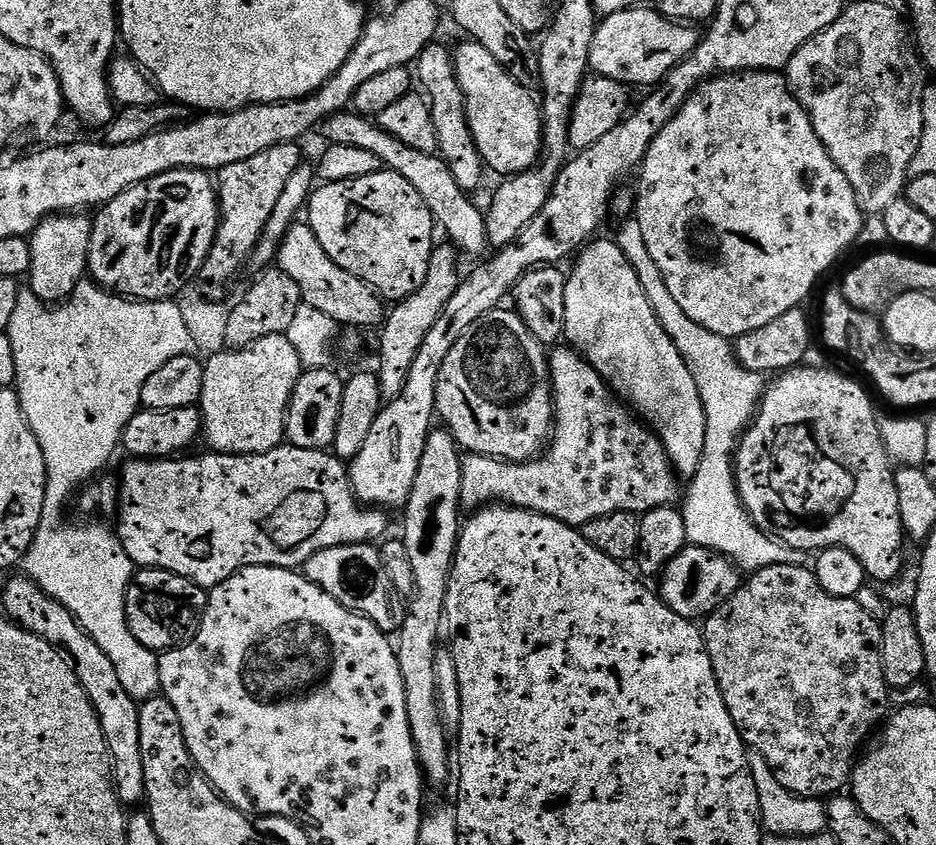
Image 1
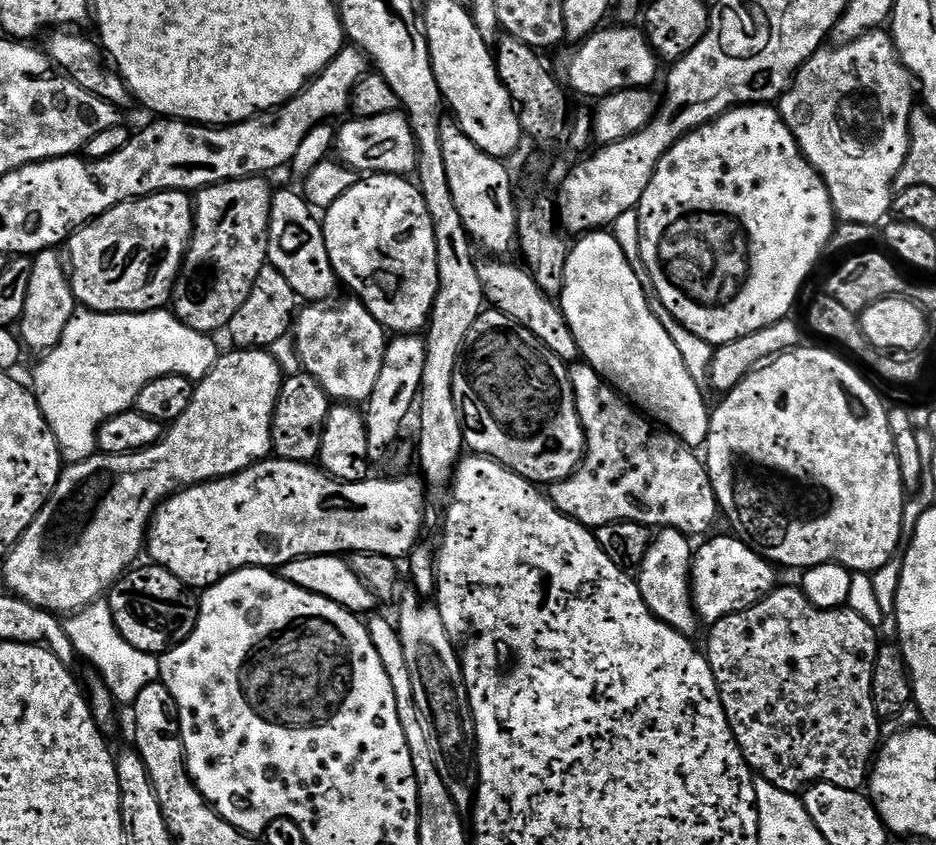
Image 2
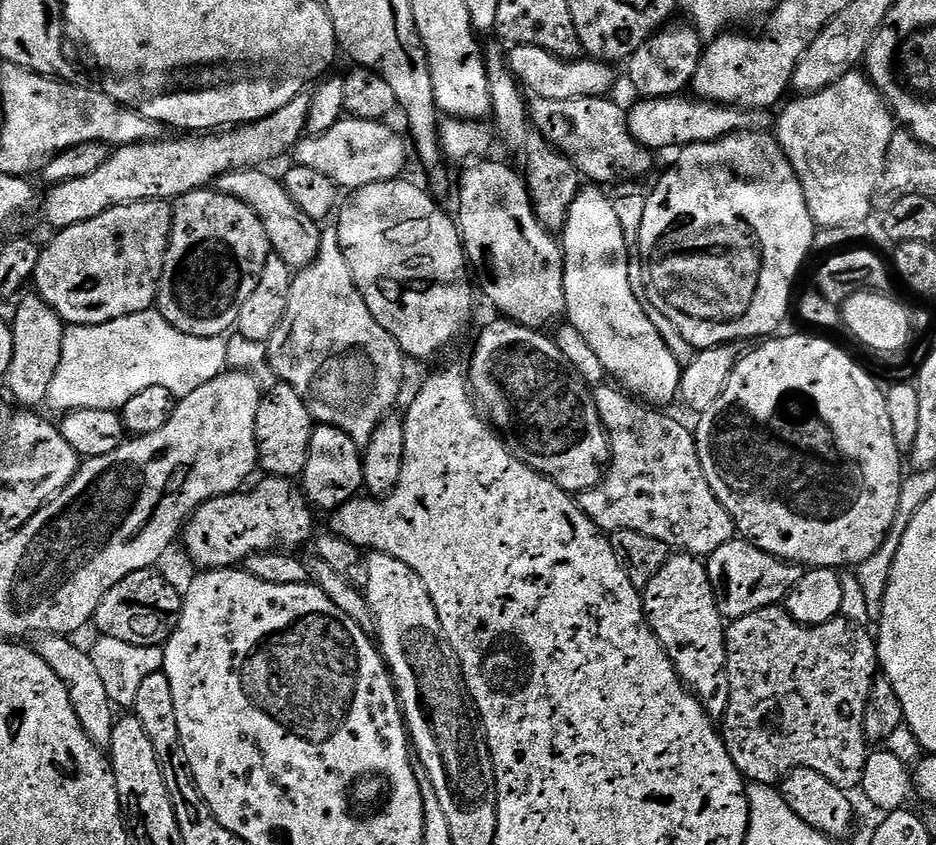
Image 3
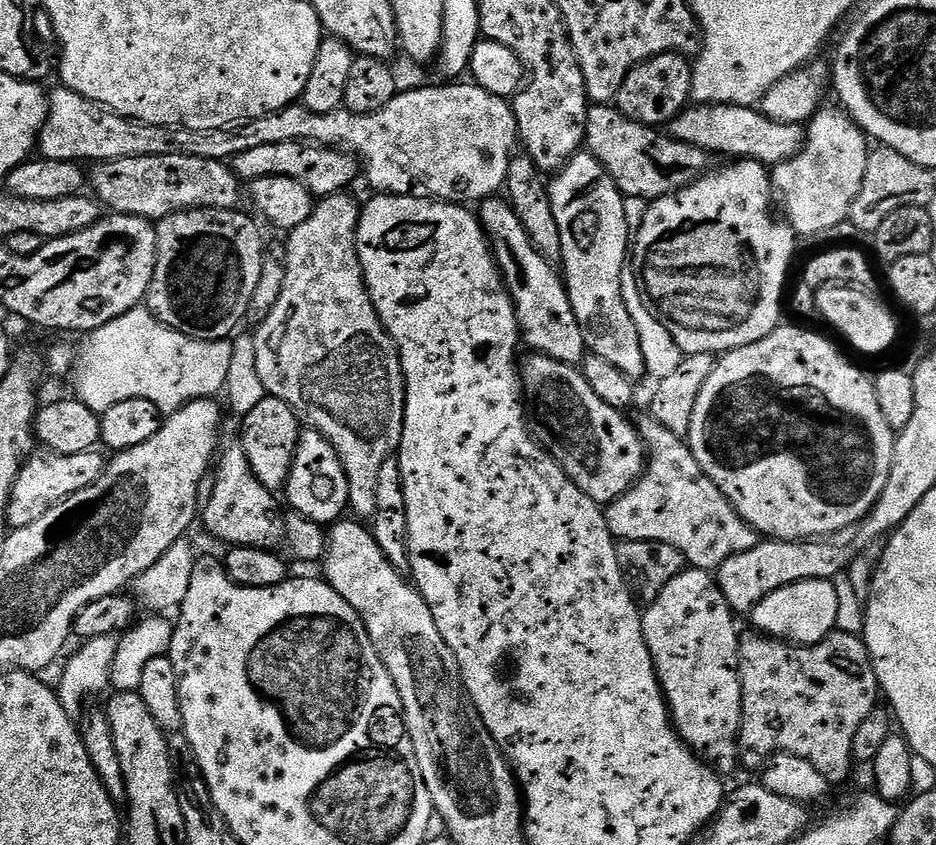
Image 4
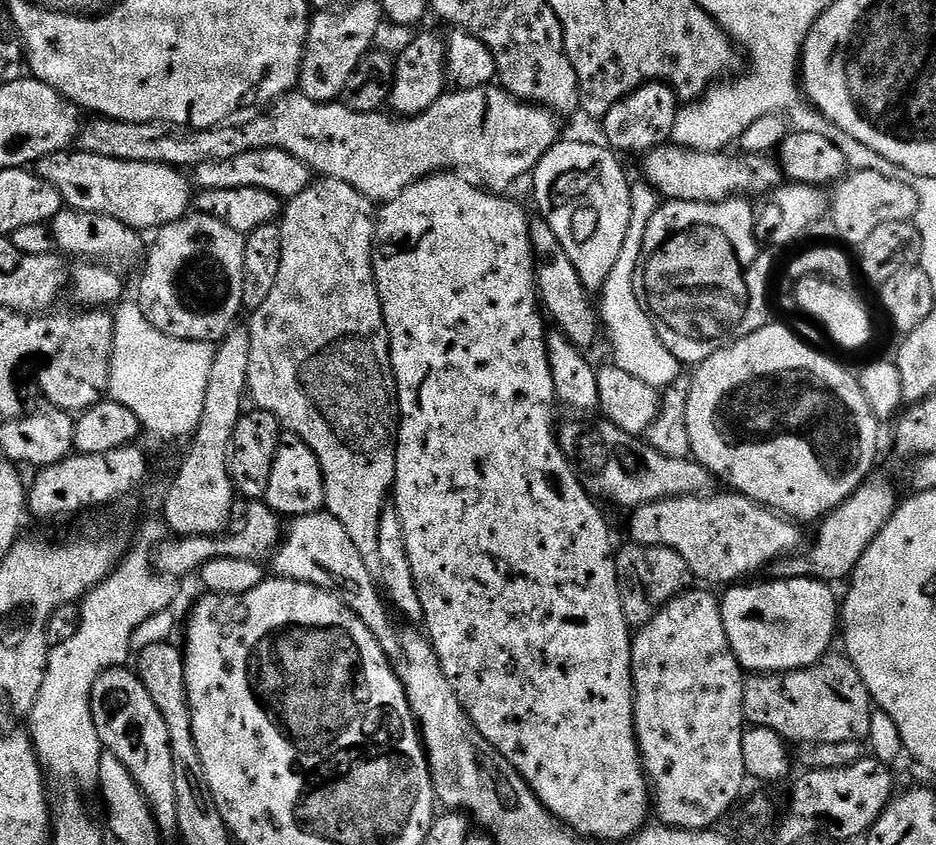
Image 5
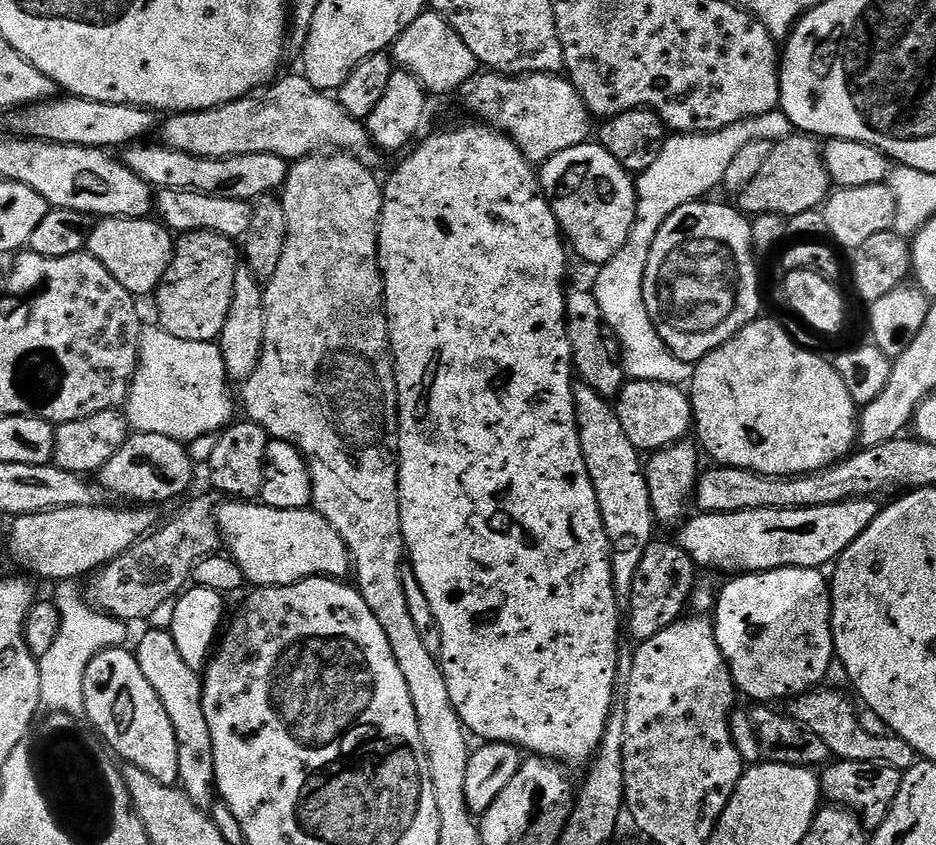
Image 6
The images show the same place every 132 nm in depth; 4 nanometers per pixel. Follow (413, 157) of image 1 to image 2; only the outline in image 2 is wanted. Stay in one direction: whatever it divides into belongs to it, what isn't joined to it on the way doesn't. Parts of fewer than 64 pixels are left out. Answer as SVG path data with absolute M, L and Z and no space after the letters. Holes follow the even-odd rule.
M484 258L478 263L478 278L482 278L482 290L484 291L485 301L495 311L506 314L514 322L518 322L518 326L522 326L526 330L530 330L530 334L534 334L534 338L538 338L538 342L542 342L542 346L546 346L546 350L554 353L559 360L565 362L576 362L581 359L580 347L574 338L574 334L570 330L570 326L564 317L564 311L560 309L559 303L553 297L546 295L538 286L538 282L534 282L532 273L528 271L527 267L514 264L504 264L508 262L501 262L496 258Z

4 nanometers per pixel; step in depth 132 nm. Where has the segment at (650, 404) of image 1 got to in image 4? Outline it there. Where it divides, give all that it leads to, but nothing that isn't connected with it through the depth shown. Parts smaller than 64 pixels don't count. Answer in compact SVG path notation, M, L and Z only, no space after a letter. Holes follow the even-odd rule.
M587 150L577 152L573 160L568 161L551 177L548 193L554 218L558 218L558 230L562 234L560 260L562 265L564 264L564 268L562 267L564 287L568 290L574 318L584 335L585 349L591 355L606 358L610 366L618 366L622 374L633 378L643 377L644 359L642 346L638 342L638 326L634 326L630 310L626 310L626 302L622 298L622 270L630 260L630 233L626 226L624 197L620 195L618 186L602 166L602 162L598 162L598 158L594 158Z

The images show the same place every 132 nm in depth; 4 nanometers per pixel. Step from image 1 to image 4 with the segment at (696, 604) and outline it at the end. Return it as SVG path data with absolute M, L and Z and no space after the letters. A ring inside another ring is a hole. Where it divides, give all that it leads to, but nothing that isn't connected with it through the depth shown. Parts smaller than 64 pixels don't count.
M771 538L761 539L760 543L754 546L754 550L746 550L742 554L734 554L734 558L726 558L726 562L722 562L722 566L715 573L716 583L719 584L722 594L726 598L726 602L732 607L733 613L744 614L751 613L754 606L758 606L758 602L762 602L762 598L766 598L766 594L774 594L774 590L782 590L782 586L790 586L794 582L802 582L803 580L830 580L833 581L835 576L847 572L851 566L854 557L854 549L848 544L832 544L836 542L801 542L798 540L774 540Z

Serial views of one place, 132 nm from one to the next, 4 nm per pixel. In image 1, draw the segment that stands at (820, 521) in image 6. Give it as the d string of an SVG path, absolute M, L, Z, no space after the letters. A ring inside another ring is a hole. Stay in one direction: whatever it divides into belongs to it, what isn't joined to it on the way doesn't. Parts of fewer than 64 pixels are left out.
M556 346L550 352L550 371L552 373L552 407L554 409L554 429L553 438L550 442L548 451L534 460L525 462L513 462L511 460L496 460L492 456L478 456L468 454L460 462L460 503L465 509L479 510L489 506L507 506L510 508L521 508L527 512L537 512L543 516L554 518L563 524L573 526L583 526L594 518L602 518L606 514L618 514L619 512L635 512L643 514L655 508L669 507L670 500L667 496L672 492L672 480L674 473L672 464L668 461L662 442L651 428L645 426L621 401L615 392L605 384L604 380L593 370L588 361L571 346Z

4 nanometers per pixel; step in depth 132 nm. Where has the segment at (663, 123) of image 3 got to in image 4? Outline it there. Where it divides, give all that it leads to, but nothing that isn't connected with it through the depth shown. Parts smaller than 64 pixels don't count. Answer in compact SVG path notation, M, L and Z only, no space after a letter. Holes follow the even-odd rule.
M696 104L689 106L672 121L670 135L690 146L698 146L709 154L721 152L724 158L757 160L765 166L775 166L794 158L804 148L806 128L802 124L774 122L755 107L733 104Z

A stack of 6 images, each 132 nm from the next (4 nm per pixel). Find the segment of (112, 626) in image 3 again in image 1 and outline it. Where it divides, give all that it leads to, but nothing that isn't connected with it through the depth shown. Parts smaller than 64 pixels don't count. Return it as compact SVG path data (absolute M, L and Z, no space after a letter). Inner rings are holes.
M145 568L135 573L126 594L128 625L150 651L163 654L174 648L182 648L196 637L202 626L204 612L208 608L208 592L192 580L160 568Z

